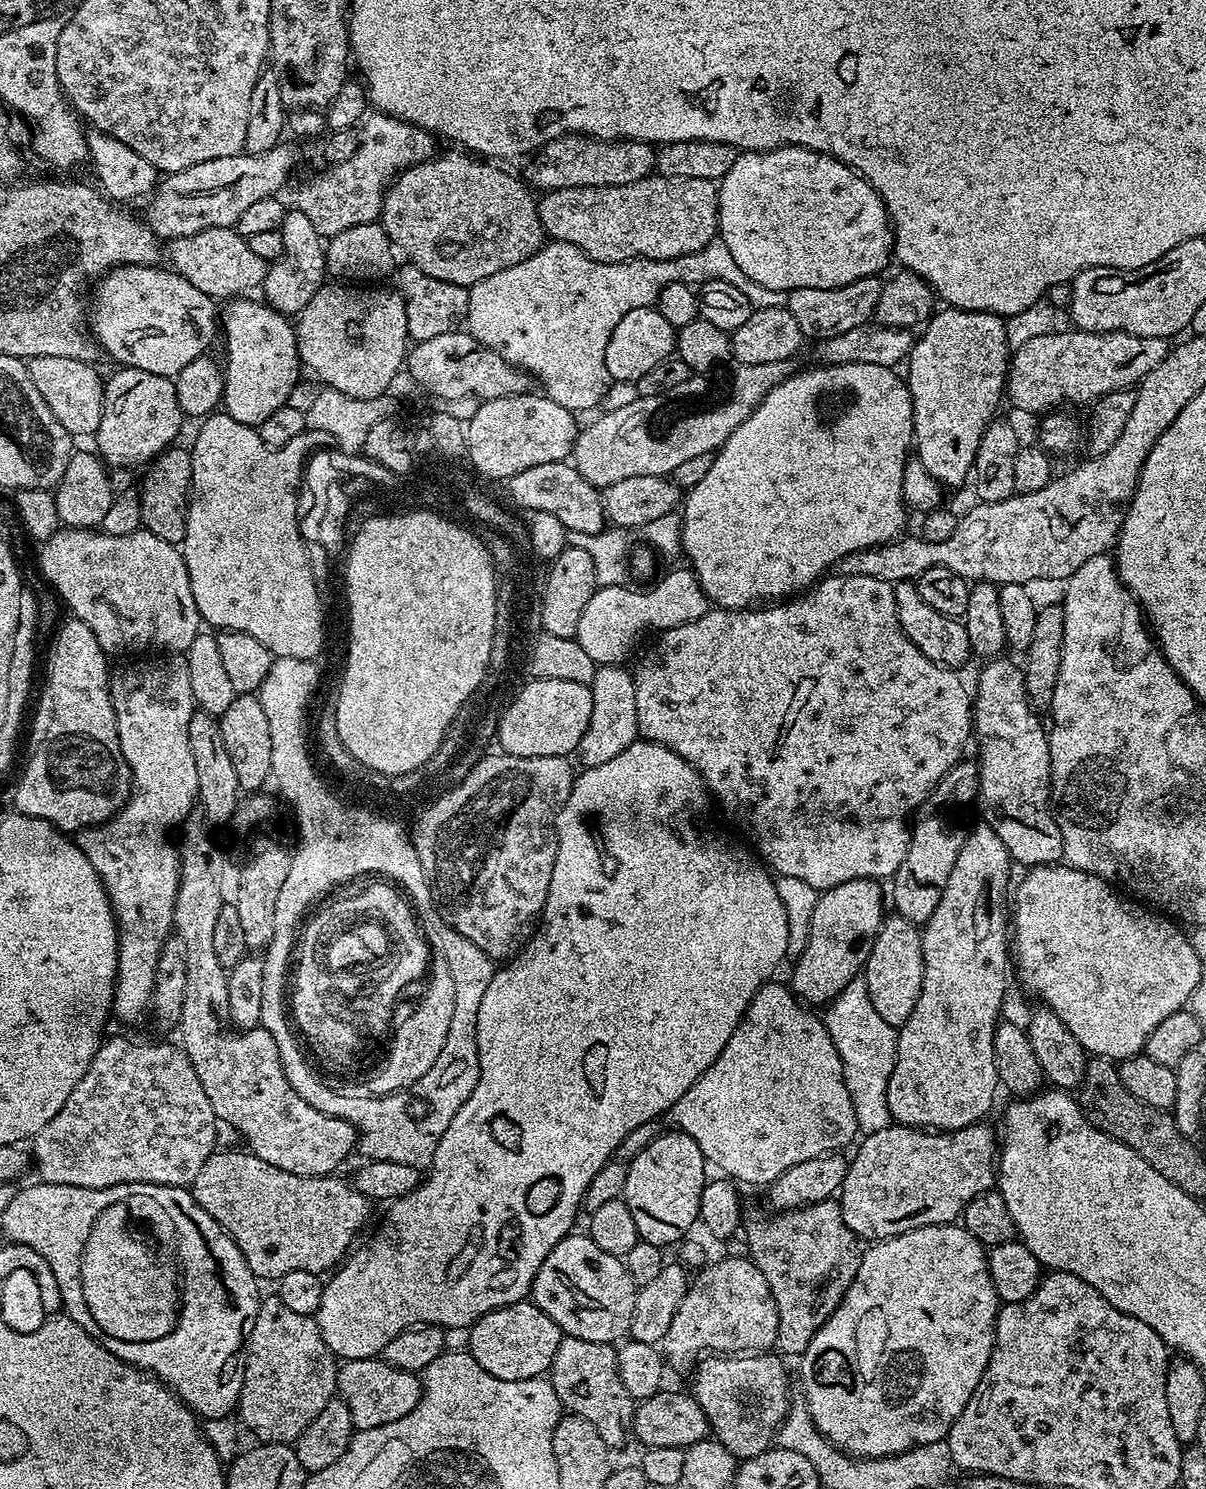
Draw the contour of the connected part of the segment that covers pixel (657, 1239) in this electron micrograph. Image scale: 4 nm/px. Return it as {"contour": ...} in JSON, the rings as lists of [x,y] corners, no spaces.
{"contour":[[[679,1130],[671,1131],[661,1131],[660,1136],[654,1138],[654,1142],[650,1142],[650,1146],[646,1146],[646,1150],[642,1150],[642,1154],[638,1154],[630,1161],[622,1197],[630,1214],[634,1214],[634,1222],[638,1226],[640,1238],[661,1246],[679,1245],[689,1235],[687,1232],[691,1230],[692,1223],[695,1225],[700,1219],[702,1190],[706,1183],[706,1177],[704,1177],[706,1161],[702,1150],[698,1150],[698,1142],[694,1142],[694,1138],[690,1138],[690,1134]]]}

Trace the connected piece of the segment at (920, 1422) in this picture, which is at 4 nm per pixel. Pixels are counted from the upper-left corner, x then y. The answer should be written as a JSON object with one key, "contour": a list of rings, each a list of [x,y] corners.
{"contour":[[[959,1223],[922,1226],[865,1247],[862,1266],[858,1266],[858,1274],[854,1274],[854,1282],[850,1282],[834,1314],[830,1314],[830,1318],[820,1327],[818,1334],[810,1338],[810,1346],[806,1346],[806,1350],[798,1360],[800,1384],[804,1387],[802,1400],[820,1435],[825,1436],[840,1451],[847,1452],[853,1458],[865,1460],[897,1456],[911,1448],[945,1439],[950,1426],[954,1426],[958,1414],[966,1410],[966,1402],[970,1402],[990,1362],[990,1354],[996,1341],[996,1313],[1001,1307],[1002,1301],[996,1296],[994,1282],[990,1278],[985,1245],[980,1244],[978,1238],[974,1238],[974,1234],[970,1234]]]}

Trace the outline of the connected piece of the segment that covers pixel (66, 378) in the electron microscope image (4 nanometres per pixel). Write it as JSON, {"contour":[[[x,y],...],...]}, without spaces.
{"contour":[[[29,356],[26,360],[30,382],[42,394],[42,402],[50,406],[50,414],[62,422],[62,430],[66,430],[74,438],[80,436],[95,437],[98,426],[102,422],[104,409],[104,385],[96,373],[96,364],[74,358],[54,358],[53,356]]]}

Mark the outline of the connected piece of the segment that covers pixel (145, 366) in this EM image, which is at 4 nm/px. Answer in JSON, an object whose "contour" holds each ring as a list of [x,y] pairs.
{"contour":[[[122,264],[95,284],[96,309],[90,312],[90,331],[103,355],[113,356],[117,365],[175,378],[182,366],[209,351],[216,336],[217,301],[176,272],[151,264]]]}

